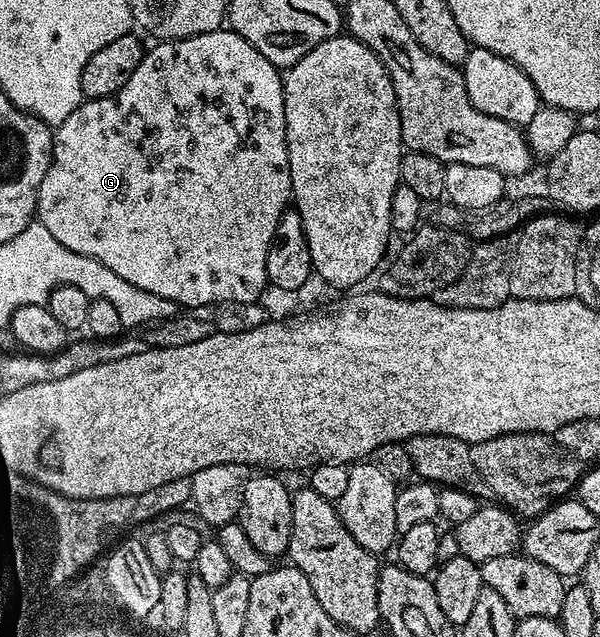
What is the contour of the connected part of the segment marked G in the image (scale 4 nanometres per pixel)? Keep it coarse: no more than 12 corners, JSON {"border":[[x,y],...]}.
{"border":[[153,43],[55,129],[66,250],[255,304],[292,200],[281,69]]}

